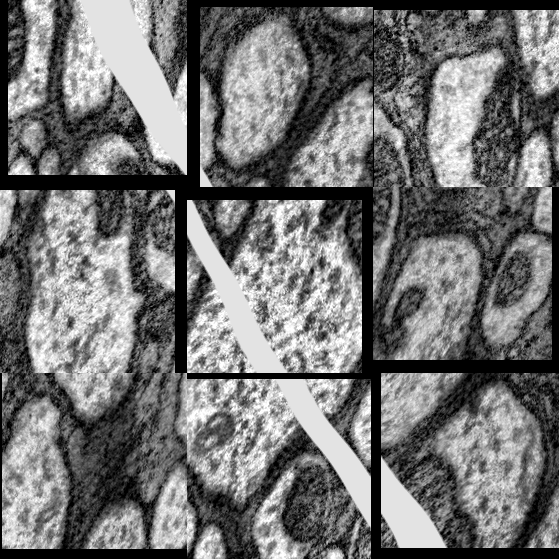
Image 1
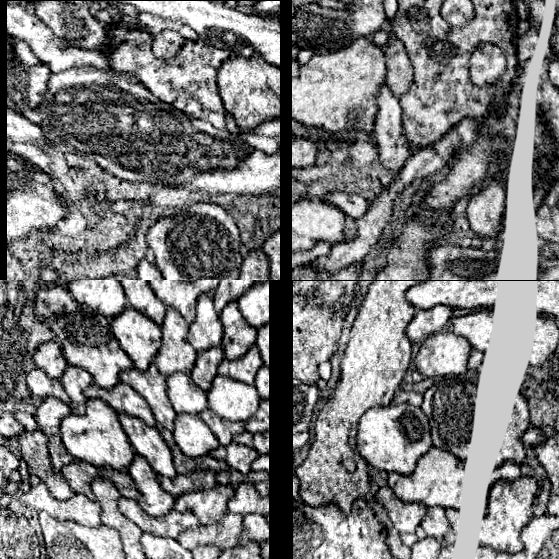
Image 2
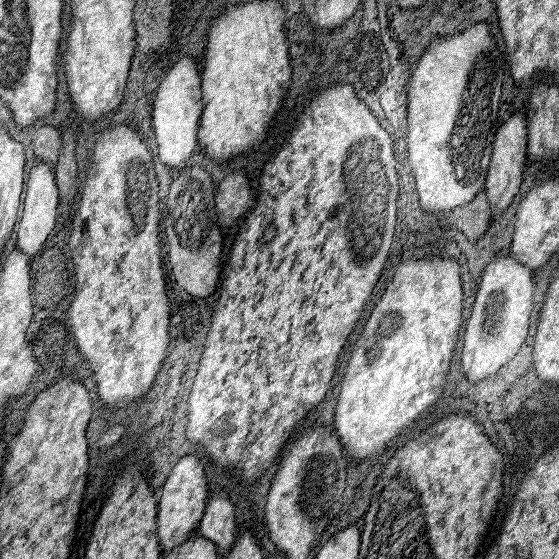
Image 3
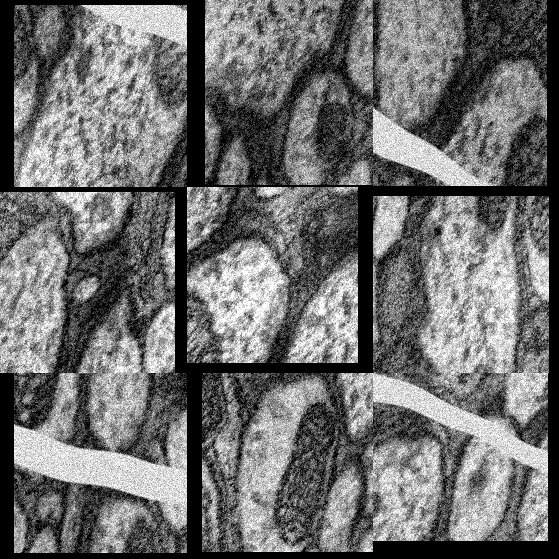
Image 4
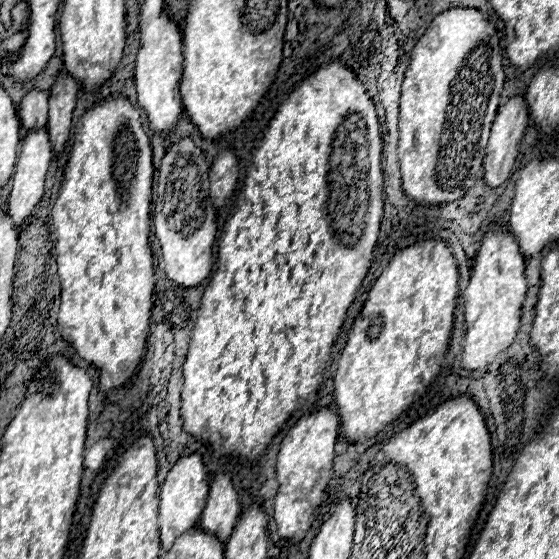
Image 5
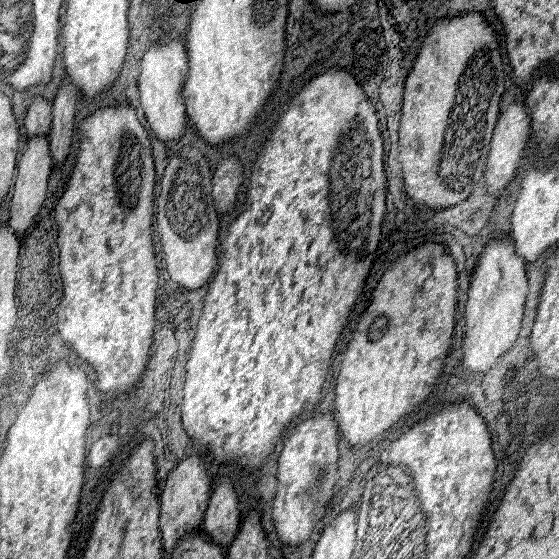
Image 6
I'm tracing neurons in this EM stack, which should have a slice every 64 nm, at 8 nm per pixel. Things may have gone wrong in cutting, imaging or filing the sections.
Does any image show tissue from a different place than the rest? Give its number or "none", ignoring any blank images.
2

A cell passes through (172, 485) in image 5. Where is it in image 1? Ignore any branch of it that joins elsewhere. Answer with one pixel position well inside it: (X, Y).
(176, 515)

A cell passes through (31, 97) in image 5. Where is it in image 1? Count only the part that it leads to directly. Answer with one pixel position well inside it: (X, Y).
(33, 134)

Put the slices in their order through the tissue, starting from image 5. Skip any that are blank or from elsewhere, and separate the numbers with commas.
5, 6, 4, 3, 1

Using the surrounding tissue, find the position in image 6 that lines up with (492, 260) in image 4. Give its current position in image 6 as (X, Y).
(131, 246)

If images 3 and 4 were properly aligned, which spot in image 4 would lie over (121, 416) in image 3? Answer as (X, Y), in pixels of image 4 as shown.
(98, 267)

